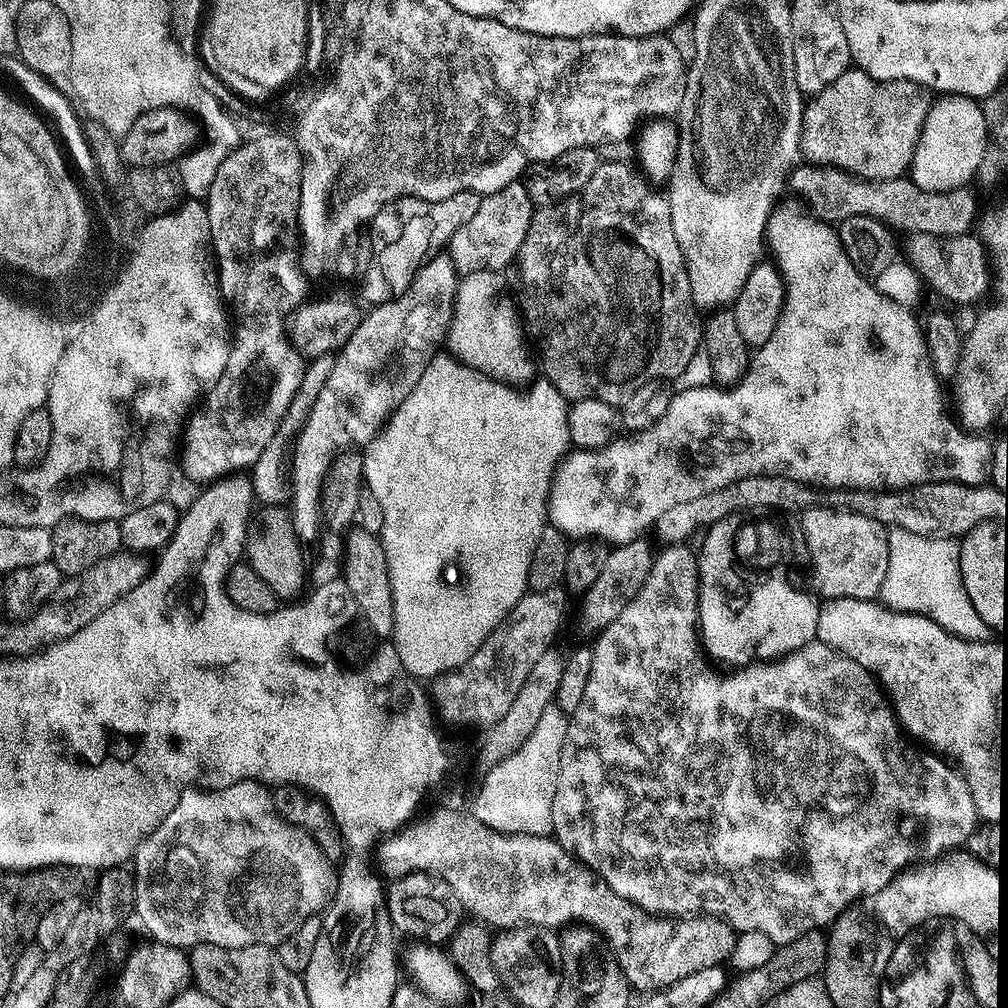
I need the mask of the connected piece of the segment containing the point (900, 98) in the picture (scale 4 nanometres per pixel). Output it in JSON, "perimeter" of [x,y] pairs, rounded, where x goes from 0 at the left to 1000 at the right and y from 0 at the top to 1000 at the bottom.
{"perimeter":[[[846,65],[835,73],[835,77],[827,77],[827,81],[823,81],[823,85],[819,85],[801,100],[794,129],[794,155],[803,163],[834,167],[835,170],[854,175],[857,179],[882,179],[898,174],[905,166],[905,153],[913,136],[913,126],[917,123],[917,118],[921,112],[923,99],[922,96],[917,95],[920,95],[918,88],[914,87],[912,83],[902,79],[868,79],[863,73],[859,73],[853,67]]]}

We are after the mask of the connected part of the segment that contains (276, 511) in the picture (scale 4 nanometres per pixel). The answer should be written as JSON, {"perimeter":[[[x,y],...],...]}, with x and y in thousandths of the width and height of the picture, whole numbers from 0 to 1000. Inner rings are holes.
{"perimeter":[[[262,502],[253,509],[253,516],[254,521],[251,524],[249,521],[244,532],[244,559],[253,565],[256,573],[260,573],[260,577],[264,577],[264,581],[268,581],[268,585],[272,585],[279,596],[286,597],[297,592],[294,590],[303,586],[304,560],[302,563],[298,557],[300,537],[290,521],[289,507],[282,502]]]}

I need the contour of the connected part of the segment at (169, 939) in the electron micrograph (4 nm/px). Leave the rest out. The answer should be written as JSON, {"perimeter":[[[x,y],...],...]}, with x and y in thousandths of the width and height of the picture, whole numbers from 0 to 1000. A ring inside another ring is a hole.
{"perimeter":[[[254,774],[232,776],[223,782],[184,782],[176,790],[173,804],[137,839],[134,857],[134,912],[139,912],[154,936],[184,942],[198,937],[225,940],[278,937],[304,911],[322,904],[335,874],[313,831],[299,818],[275,810],[269,785]]]}

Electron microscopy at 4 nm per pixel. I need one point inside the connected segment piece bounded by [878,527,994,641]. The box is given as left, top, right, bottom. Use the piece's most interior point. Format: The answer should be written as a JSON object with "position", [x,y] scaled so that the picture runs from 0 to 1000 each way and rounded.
{"position":[916,571]}

